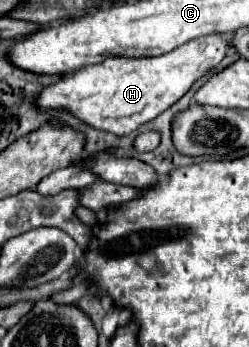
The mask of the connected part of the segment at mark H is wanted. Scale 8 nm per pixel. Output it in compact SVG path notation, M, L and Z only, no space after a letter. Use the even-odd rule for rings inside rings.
M210 33L156 57L108 57L104 63L82 67L46 87L38 97L42 109L68 109L84 123L126 135L174 105L206 71L214 69L232 47L232 35Z

